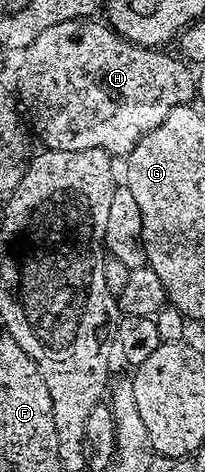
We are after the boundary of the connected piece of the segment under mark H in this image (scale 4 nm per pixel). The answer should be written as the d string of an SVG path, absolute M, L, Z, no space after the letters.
M69 19L68 21L58 22L56 25L52 25L51 28L43 31L43 33L40 33L40 37L36 37L32 41L32 45L23 48L19 56L21 59L16 73L16 95L33 136L38 141L40 139L45 144L44 147L47 150L79 152L80 149L100 148L104 149L112 157L118 157L118 155L119 157L125 157L129 155L142 138L167 119L167 115L172 108L185 106L189 102L186 95L187 64L181 58L175 57L176 59L174 59L164 54L163 50L157 48L142 47L123 38L105 22L102 23L96 22L96 19Z

